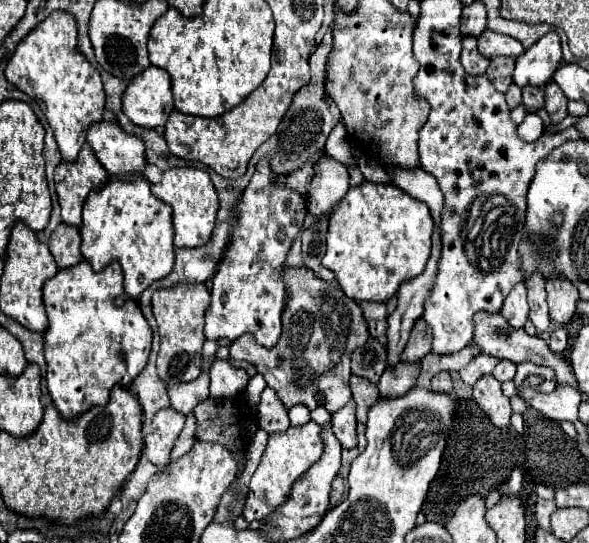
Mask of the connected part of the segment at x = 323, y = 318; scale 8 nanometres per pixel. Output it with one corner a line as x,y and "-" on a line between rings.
285,265
283,283
287,283
287,309
283,309
283,333
279,337
279,345
275,345
275,349
263,349
263,345
259,345
255,337
239,337
239,341
231,343
229,355
231,359
243,359
253,363
257,367
257,373
263,375
267,387
277,393
277,397
287,409
293,405
305,405
309,411
313,411
315,407
325,407
329,413
335,413
351,399
349,355
353,353
353,349
357,349
369,339
363,313
359,311
359,305
351,301
343,293
343,289
339,289
335,281
321,281
307,267
293,269

